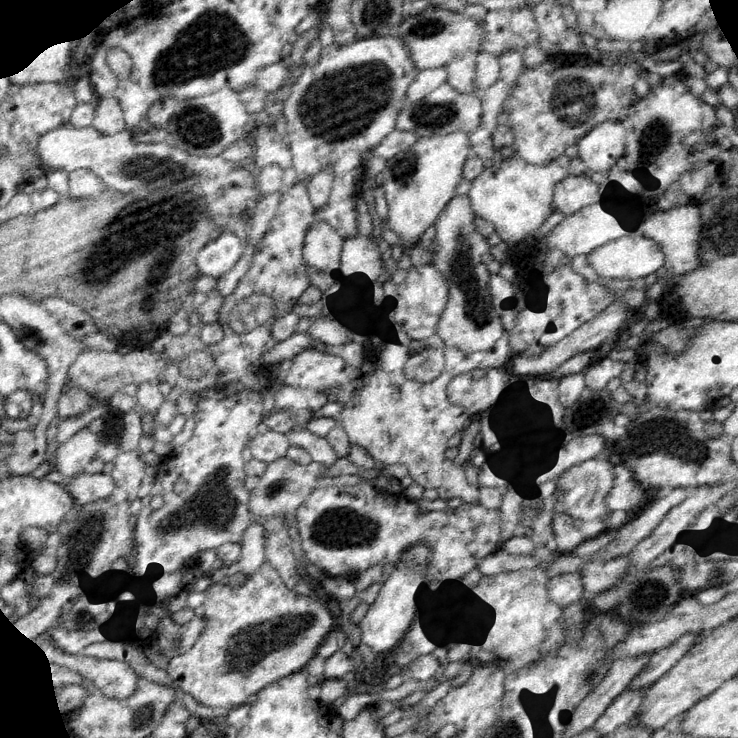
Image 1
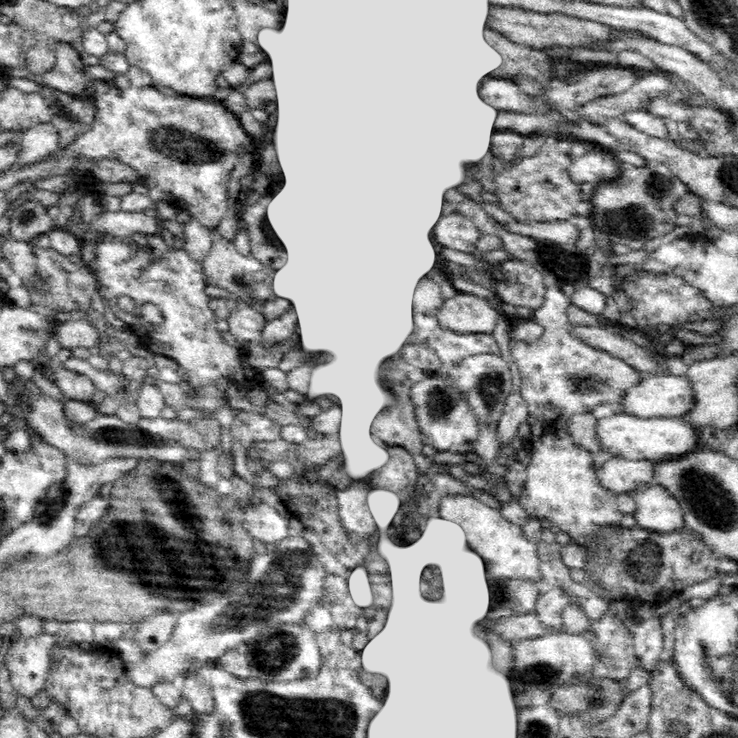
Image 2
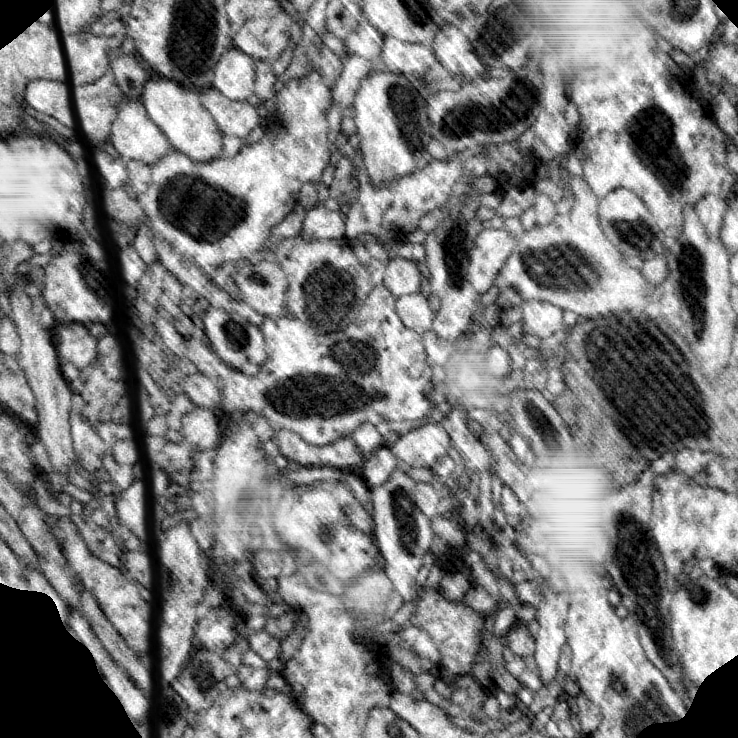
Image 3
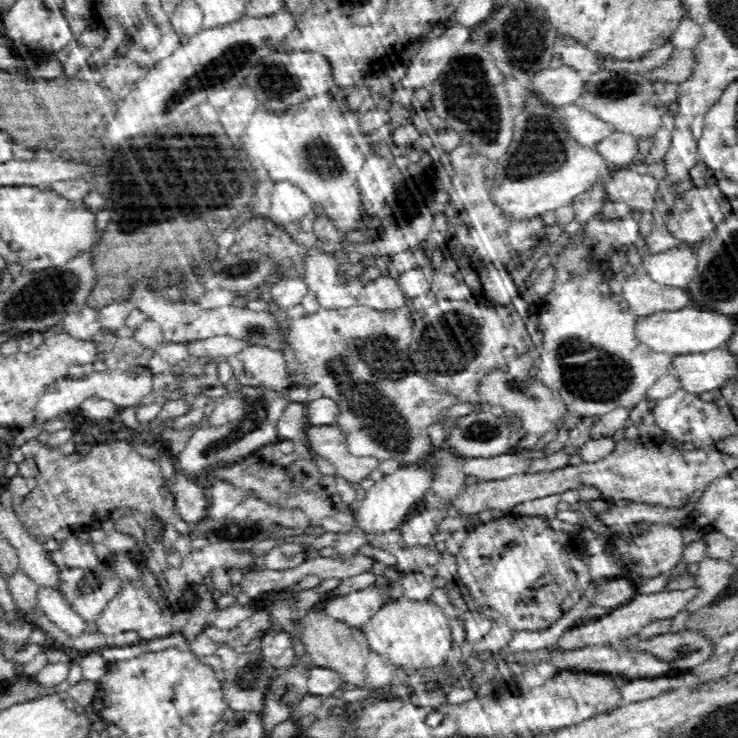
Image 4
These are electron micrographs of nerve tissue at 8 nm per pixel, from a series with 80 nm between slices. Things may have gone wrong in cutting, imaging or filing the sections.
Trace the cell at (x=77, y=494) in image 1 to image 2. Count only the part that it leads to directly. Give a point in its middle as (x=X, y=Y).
(x=84, y=332)

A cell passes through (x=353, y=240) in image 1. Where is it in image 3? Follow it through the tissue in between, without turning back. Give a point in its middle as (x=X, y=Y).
(x=401, y=276)

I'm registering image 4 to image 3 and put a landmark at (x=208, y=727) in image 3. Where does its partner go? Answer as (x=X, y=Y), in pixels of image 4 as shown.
(x=201, y=713)

